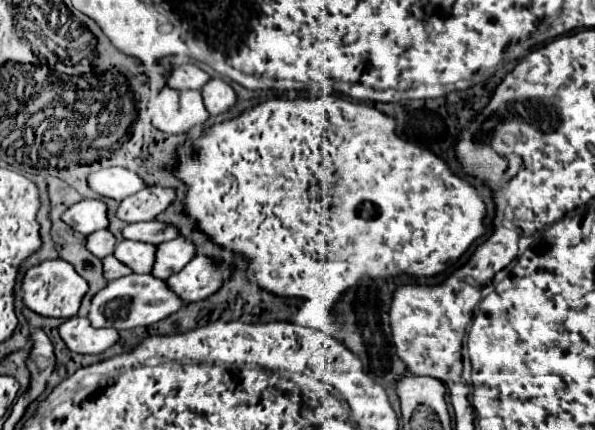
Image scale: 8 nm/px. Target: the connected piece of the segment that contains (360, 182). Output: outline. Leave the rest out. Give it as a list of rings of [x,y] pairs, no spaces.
[[[321,95],[319,99],[313,99],[313,101],[311,99],[297,99],[297,101],[271,99],[239,115],[237,119],[213,125],[209,131],[197,137],[191,147],[183,149],[177,173],[187,183],[187,193],[183,199],[185,213],[189,213],[197,221],[197,227],[205,231],[215,243],[229,247],[241,255],[247,255],[251,261],[251,277],[255,279],[259,287],[281,297],[303,297],[303,299],[317,297],[317,301],[325,301],[327,309],[331,309],[333,301],[345,289],[355,285],[363,275],[391,277],[399,273],[409,273],[413,277],[431,277],[431,275],[443,273],[485,231],[483,227],[485,203],[481,195],[465,179],[455,177],[443,159],[439,159],[437,155],[433,155],[431,151],[423,147],[417,147],[413,143],[405,143],[403,139],[399,139],[395,135],[395,119],[379,113],[373,107],[351,103],[333,95]]]

